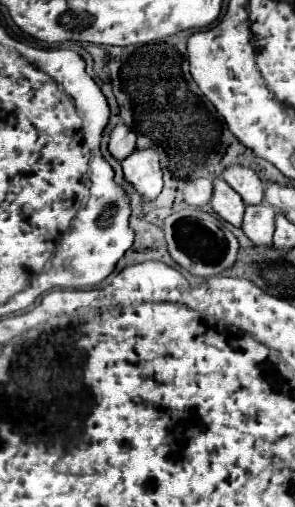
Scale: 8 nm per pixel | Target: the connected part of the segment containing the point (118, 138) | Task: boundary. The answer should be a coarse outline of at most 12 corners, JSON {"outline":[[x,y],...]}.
{"outline":[[124,123],[110,131],[110,153],[122,161],[136,149],[136,135]]}

